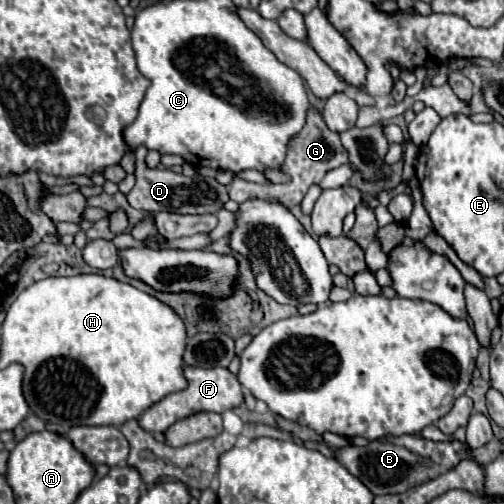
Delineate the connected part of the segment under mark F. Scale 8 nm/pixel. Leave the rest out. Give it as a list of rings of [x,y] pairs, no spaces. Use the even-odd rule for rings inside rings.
[[[184,366],[184,378],[188,380],[188,386],[184,390],[180,390],[180,392],[168,394],[166,398],[162,398],[154,406],[150,406],[138,418],[140,428],[144,428],[146,432],[166,432],[176,420],[182,420],[182,418],[186,418],[190,414],[204,412],[204,410],[222,414],[222,412],[232,410],[232,408],[236,408],[236,406],[240,406],[244,402],[240,382],[232,372],[228,372],[228,368],[220,368],[220,366],[214,366],[214,368]]]

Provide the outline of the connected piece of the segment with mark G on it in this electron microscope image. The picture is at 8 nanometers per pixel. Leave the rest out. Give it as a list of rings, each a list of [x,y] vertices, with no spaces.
[[[310,106],[308,114],[306,114],[306,124],[290,140],[290,146],[288,146],[288,152],[286,152],[286,160],[280,166],[280,170],[284,174],[288,174],[290,182],[284,182],[284,184],[254,184],[254,182],[246,182],[246,180],[234,176],[234,182],[228,186],[230,198],[236,200],[238,204],[242,204],[246,200],[252,200],[252,198],[258,198],[258,200],[276,200],[276,202],[284,204],[286,208],[292,208],[292,206],[296,206],[296,204],[302,202],[306,190],[312,184],[320,184],[320,180],[324,178],[324,174],[330,172],[330,170],[334,170],[334,168],[338,168],[340,164],[346,164],[346,150],[340,144],[340,134],[328,130],[326,122],[322,120],[322,114],[314,106]]]

